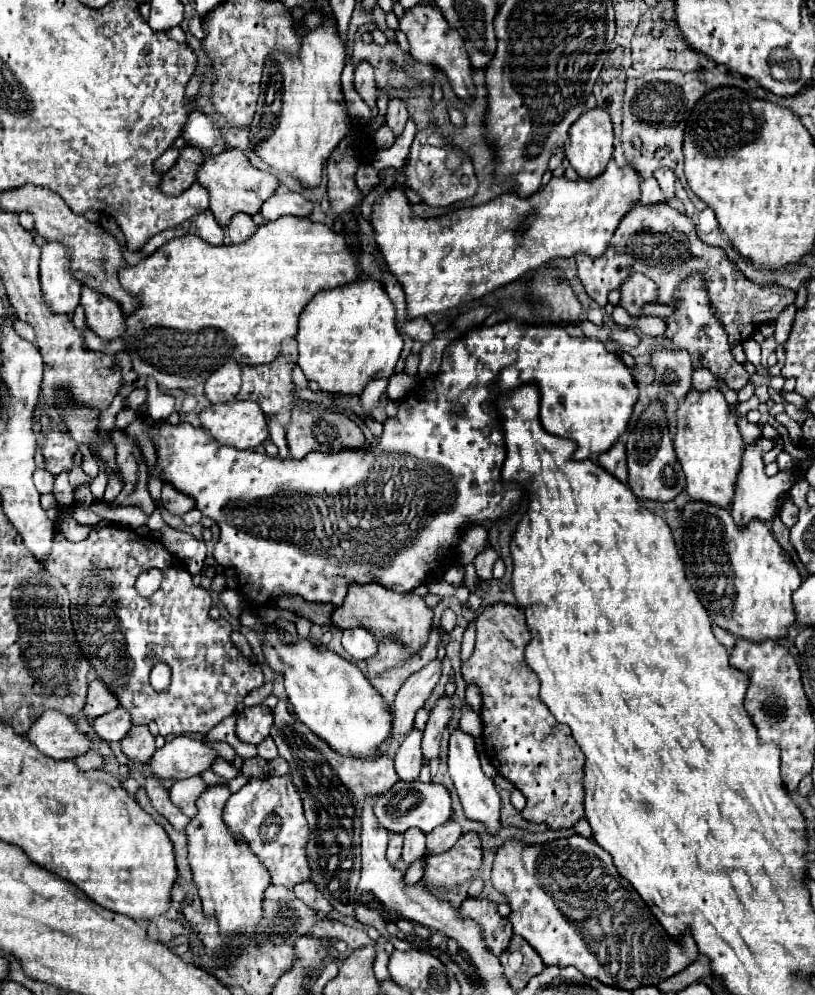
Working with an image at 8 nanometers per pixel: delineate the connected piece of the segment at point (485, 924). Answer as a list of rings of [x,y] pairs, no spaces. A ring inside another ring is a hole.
[[[467,897],[461,907],[459,907],[459,915],[463,919],[471,919],[481,927],[481,935],[483,935],[483,943],[487,947],[489,953],[493,955],[501,955],[503,949],[507,949],[509,945],[509,937],[513,935],[511,925],[507,919],[499,917],[495,903],[489,899],[475,899],[475,897]]]

